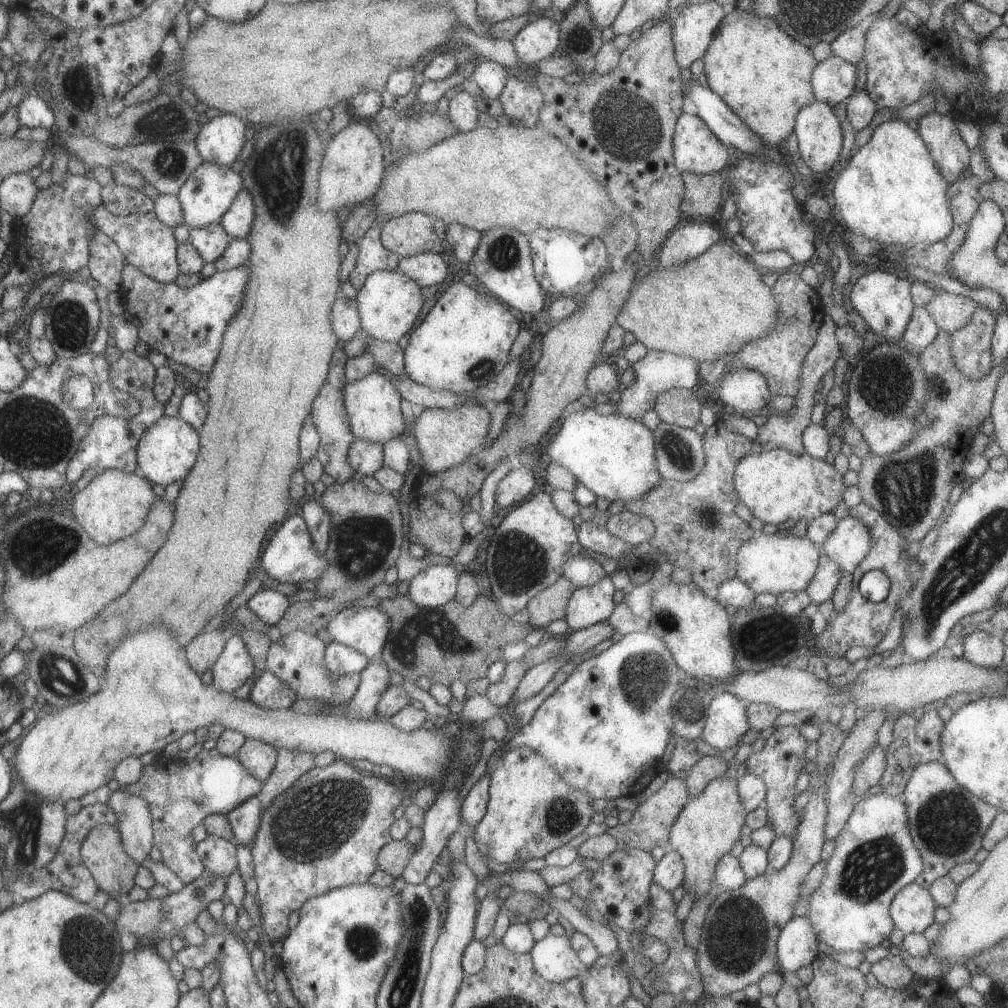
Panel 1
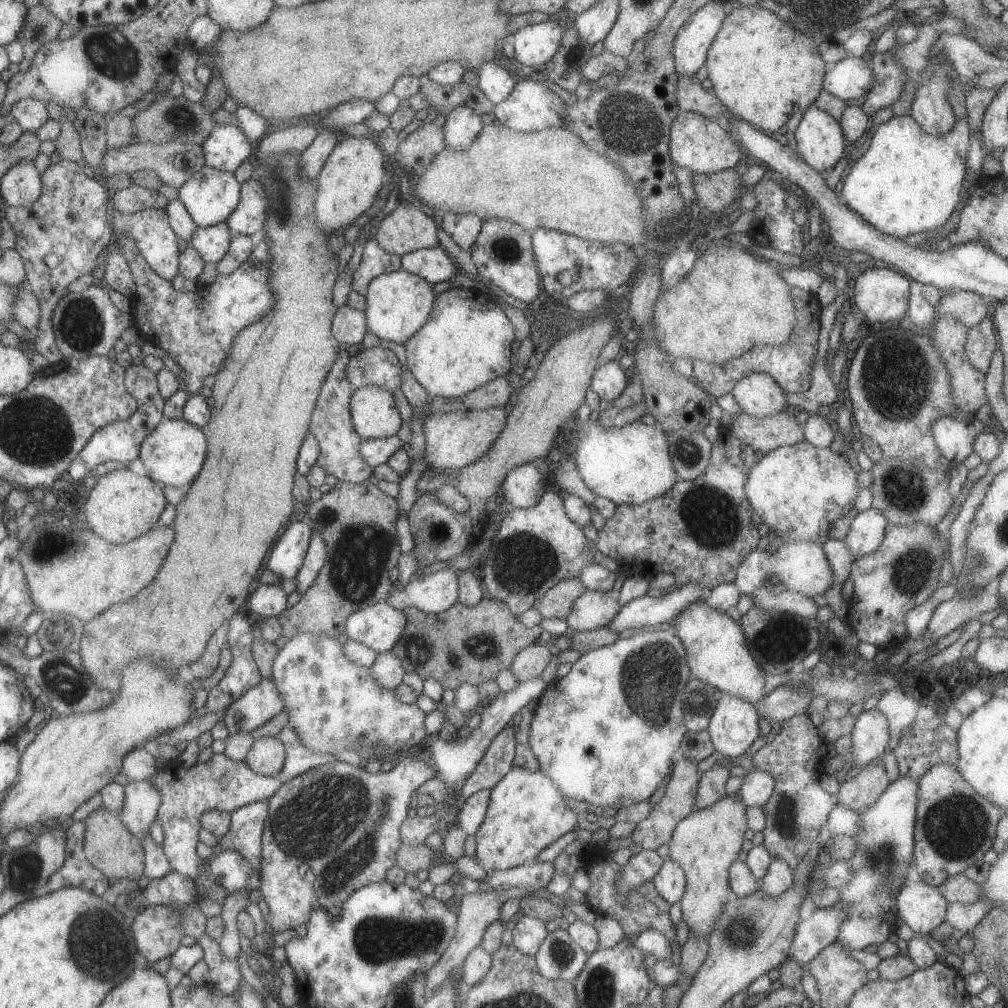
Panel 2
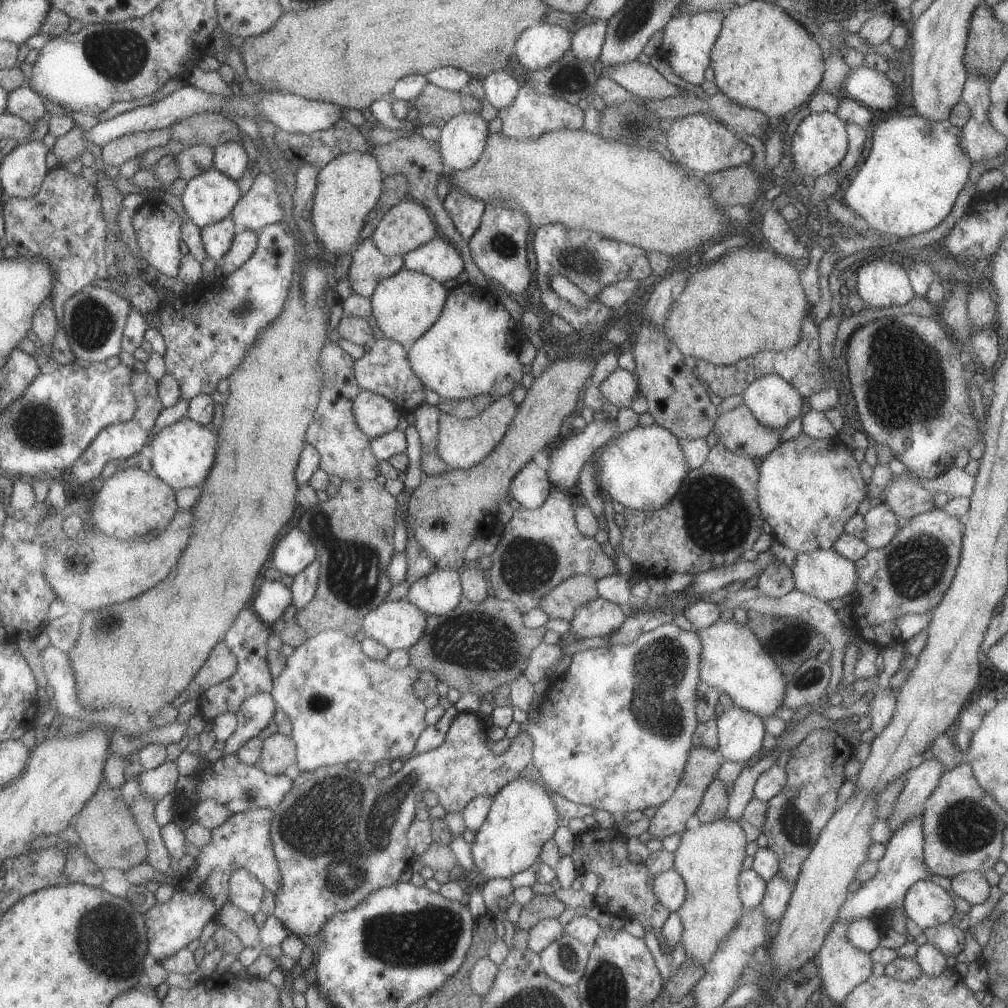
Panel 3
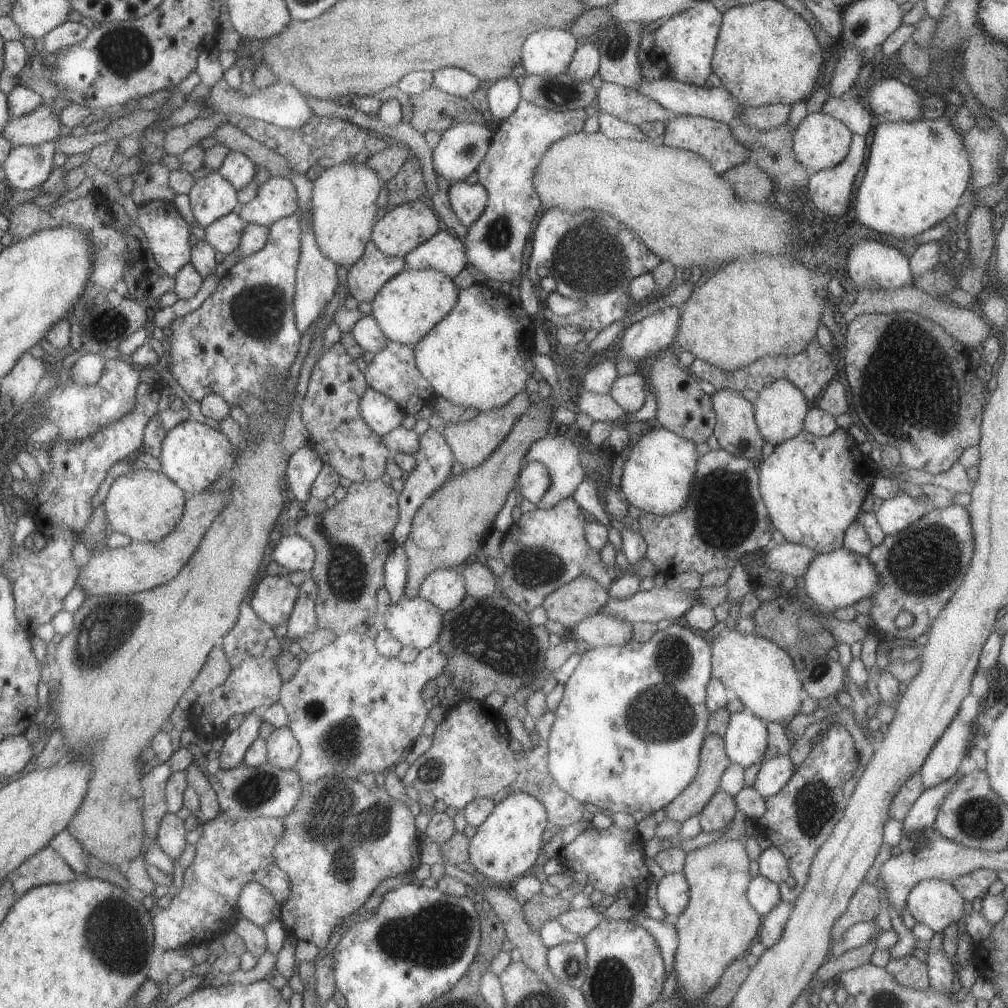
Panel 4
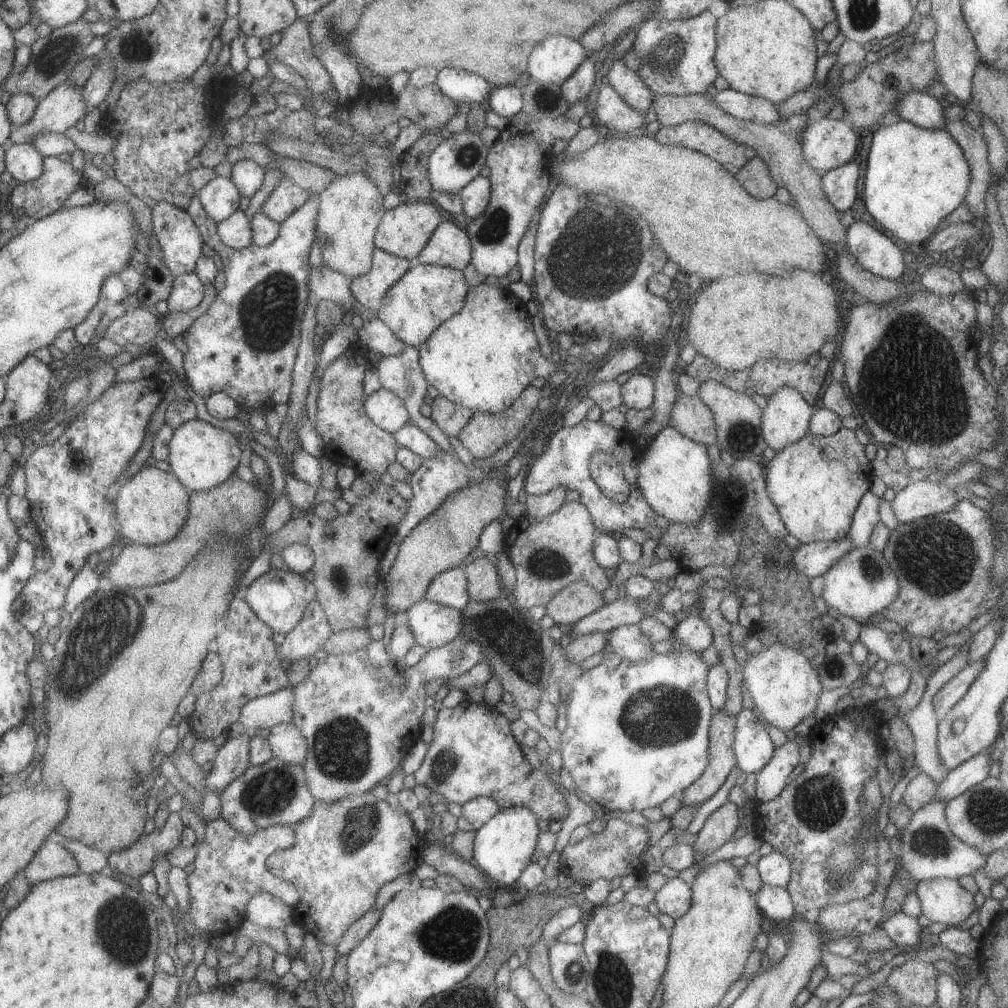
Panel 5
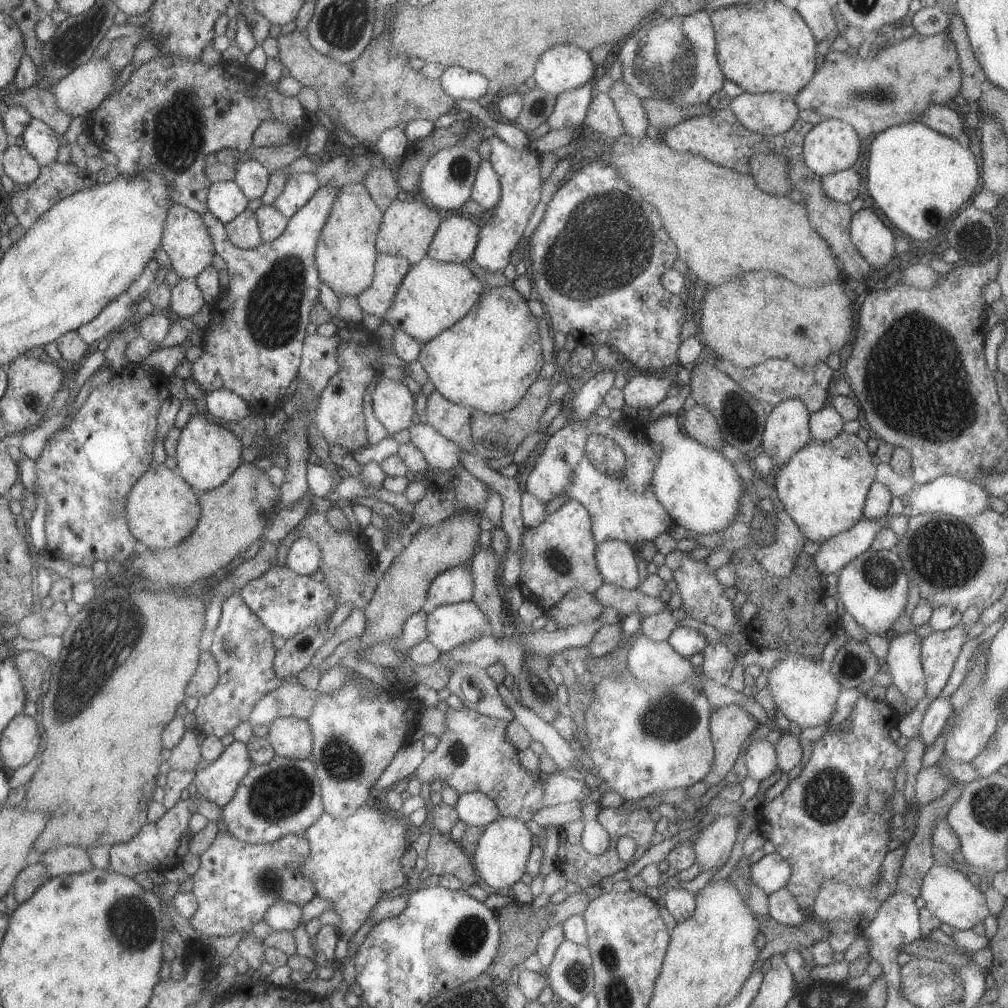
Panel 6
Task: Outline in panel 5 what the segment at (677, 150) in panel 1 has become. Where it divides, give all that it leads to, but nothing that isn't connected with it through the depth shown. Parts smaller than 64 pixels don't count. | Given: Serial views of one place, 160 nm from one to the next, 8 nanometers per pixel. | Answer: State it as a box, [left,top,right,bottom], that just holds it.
[653,121,756,175]

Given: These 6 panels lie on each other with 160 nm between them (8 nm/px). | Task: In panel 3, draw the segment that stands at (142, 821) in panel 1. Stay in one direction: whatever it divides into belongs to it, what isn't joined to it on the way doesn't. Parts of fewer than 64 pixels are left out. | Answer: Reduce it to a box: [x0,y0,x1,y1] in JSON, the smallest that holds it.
[139,760,179,802]

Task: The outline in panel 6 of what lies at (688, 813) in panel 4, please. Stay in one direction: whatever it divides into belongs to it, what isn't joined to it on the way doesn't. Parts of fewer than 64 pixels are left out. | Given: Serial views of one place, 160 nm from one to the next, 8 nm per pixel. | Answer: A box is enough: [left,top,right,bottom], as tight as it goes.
[703,704,757,785]

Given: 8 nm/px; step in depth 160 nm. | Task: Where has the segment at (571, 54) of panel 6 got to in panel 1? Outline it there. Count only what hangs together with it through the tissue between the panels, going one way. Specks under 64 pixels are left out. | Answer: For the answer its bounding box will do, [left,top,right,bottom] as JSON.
[511,17,559,66]

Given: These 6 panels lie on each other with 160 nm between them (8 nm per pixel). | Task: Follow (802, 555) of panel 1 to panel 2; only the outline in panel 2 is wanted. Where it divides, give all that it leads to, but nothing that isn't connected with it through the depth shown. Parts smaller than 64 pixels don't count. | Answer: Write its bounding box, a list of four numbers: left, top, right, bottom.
[733,541,834,597]

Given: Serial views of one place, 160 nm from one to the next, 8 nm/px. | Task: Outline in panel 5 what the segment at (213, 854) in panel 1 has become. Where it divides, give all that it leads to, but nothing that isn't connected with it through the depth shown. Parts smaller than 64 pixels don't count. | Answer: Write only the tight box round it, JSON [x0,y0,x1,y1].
[244,893,294,930]

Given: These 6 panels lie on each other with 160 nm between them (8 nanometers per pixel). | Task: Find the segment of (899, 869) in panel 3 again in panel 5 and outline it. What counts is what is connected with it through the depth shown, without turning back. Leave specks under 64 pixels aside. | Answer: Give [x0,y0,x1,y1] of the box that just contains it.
[932,750,991,802]

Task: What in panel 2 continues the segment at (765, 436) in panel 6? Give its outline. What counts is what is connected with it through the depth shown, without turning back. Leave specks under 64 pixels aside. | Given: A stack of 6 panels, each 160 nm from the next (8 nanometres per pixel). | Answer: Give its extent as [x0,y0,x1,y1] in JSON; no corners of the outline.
[730,373,788,418]

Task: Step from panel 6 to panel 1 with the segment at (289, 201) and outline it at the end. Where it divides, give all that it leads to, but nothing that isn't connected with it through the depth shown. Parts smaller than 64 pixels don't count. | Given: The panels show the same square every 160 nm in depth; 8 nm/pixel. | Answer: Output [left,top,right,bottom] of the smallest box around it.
[220,189,254,239]

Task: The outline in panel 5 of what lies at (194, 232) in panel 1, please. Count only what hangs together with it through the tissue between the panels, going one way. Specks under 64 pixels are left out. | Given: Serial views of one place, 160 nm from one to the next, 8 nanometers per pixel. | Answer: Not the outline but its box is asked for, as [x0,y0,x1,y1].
[216,211,252,250]

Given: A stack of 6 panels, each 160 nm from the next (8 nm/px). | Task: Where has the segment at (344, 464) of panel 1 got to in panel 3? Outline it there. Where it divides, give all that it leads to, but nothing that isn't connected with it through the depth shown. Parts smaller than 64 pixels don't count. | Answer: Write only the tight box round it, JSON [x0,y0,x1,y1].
[304,340,379,481]

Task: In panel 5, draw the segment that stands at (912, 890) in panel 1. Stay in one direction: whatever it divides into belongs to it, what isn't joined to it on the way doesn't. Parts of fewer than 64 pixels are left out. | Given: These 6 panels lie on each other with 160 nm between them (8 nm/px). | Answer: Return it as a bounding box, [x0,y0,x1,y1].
[915,878,976,927]

